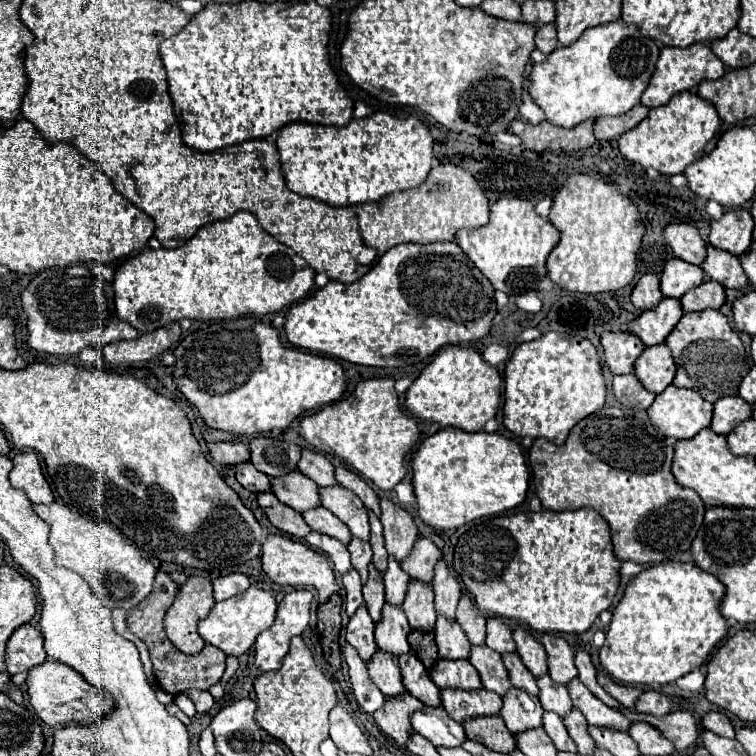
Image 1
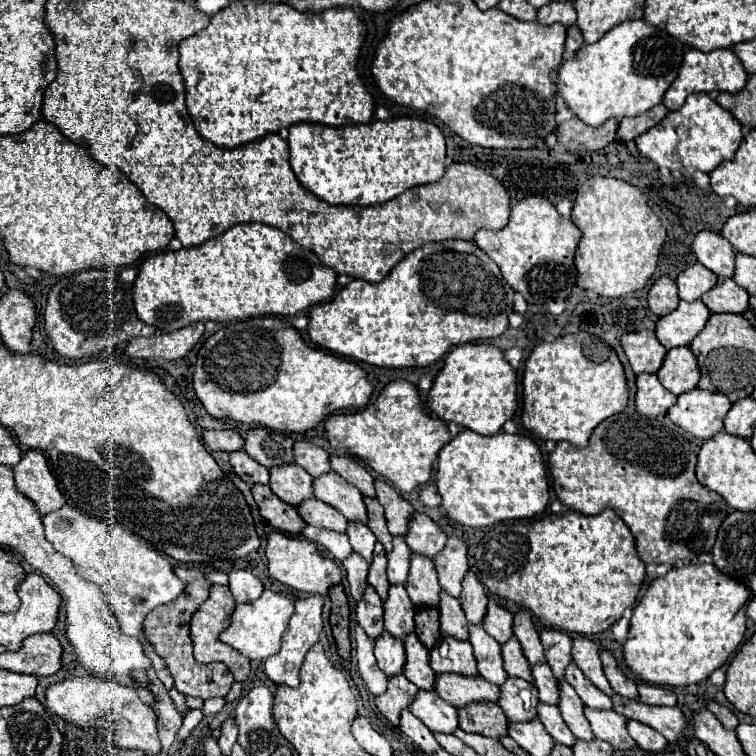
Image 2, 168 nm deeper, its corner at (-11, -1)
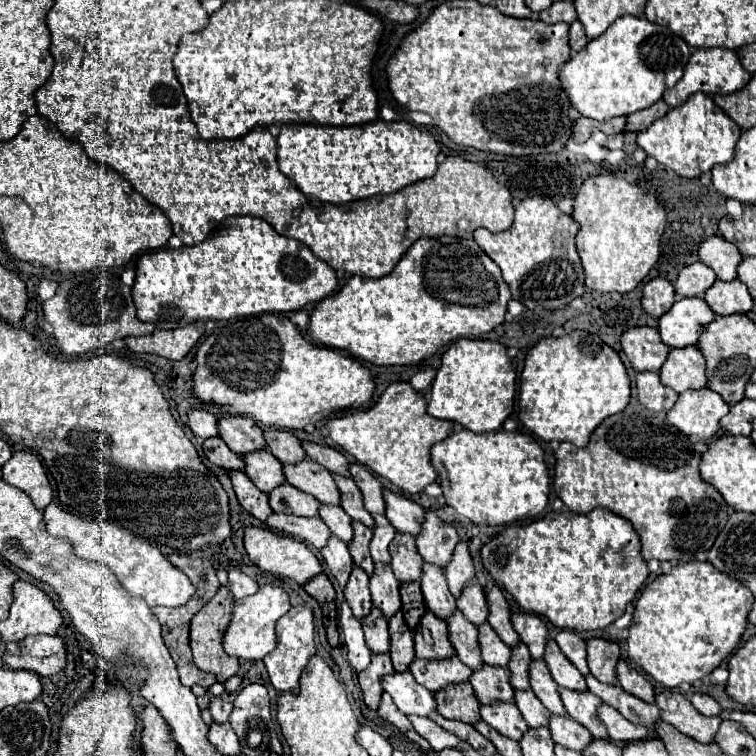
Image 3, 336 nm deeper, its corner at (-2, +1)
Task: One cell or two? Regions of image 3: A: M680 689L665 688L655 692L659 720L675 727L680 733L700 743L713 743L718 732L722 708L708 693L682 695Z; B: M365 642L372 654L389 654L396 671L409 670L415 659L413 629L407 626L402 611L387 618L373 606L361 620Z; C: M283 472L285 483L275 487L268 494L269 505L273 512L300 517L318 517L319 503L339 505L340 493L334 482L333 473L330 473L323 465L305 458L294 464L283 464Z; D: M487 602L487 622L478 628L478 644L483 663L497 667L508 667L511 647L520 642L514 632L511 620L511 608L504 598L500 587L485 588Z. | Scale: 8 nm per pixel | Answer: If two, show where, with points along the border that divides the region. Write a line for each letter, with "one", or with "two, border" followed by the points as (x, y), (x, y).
A: two, border (688, 695), (689, 702), (698, 711), (708, 716), (718, 716)
B: two, border (388, 618), (388, 636), (389, 653)
C: two, border (285, 482), (287, 481), (311, 494), (319, 502)
D: two, border (487, 621), (498, 635), (510, 648)

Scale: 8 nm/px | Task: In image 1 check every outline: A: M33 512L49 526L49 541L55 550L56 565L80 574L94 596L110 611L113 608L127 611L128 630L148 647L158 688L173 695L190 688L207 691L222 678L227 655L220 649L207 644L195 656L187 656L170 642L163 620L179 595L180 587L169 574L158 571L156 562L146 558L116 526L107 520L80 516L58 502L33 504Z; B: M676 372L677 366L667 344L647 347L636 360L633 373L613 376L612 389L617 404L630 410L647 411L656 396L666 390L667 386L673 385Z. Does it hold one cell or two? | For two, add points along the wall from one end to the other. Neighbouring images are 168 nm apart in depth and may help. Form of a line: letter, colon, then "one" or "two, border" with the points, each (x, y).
A: two, border (157, 570), (151, 592), (141, 602), (127, 611)
B: two, border (633, 373), (645, 387), (656, 395)

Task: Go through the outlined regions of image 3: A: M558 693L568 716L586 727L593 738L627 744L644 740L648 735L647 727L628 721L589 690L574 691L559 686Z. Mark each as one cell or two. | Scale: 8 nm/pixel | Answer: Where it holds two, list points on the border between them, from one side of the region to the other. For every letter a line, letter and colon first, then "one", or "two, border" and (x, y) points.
A: two, border (603, 702), (597, 707), (596, 713), (597, 718), (605, 726), (609, 739)

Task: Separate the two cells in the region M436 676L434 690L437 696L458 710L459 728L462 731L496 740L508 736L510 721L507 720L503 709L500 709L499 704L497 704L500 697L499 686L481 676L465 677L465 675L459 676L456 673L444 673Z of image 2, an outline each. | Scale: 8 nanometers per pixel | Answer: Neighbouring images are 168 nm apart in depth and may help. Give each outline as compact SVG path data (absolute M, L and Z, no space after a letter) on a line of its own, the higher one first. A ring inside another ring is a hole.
M456 673L436 675L435 691L448 705L459 710L470 703L497 703L500 697L499 686L481 676L465 677Z
M470 703L459 709L458 714L459 728L462 731L496 740L508 736L510 721L497 703Z

